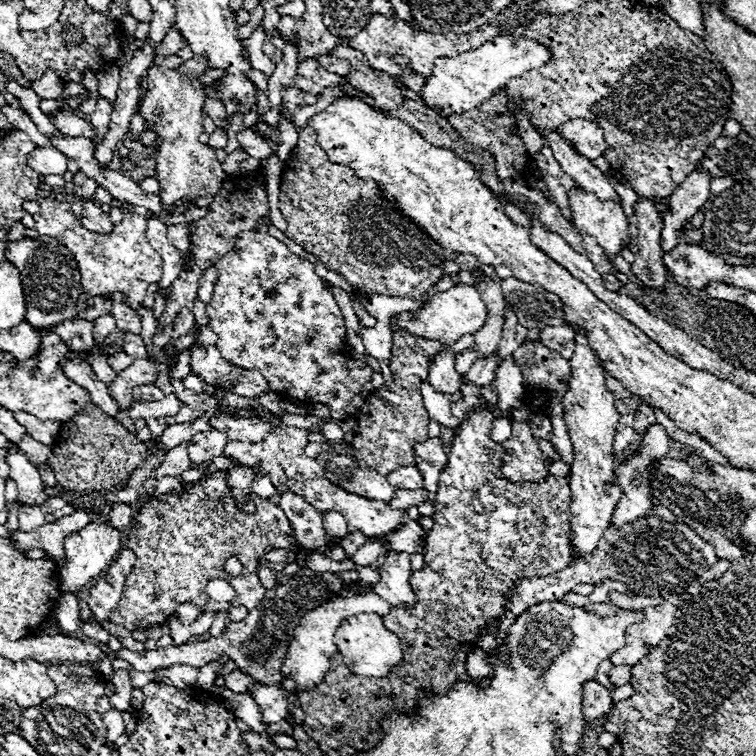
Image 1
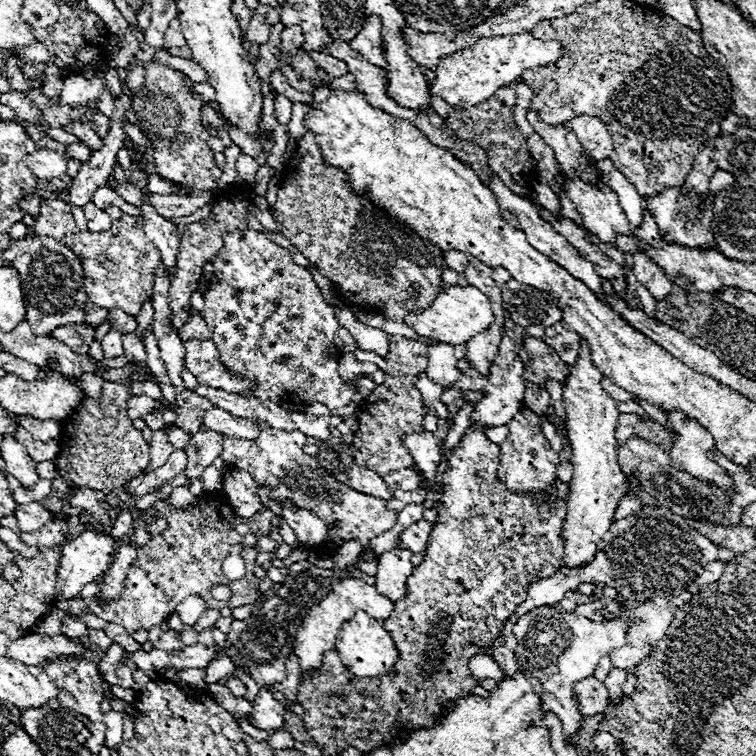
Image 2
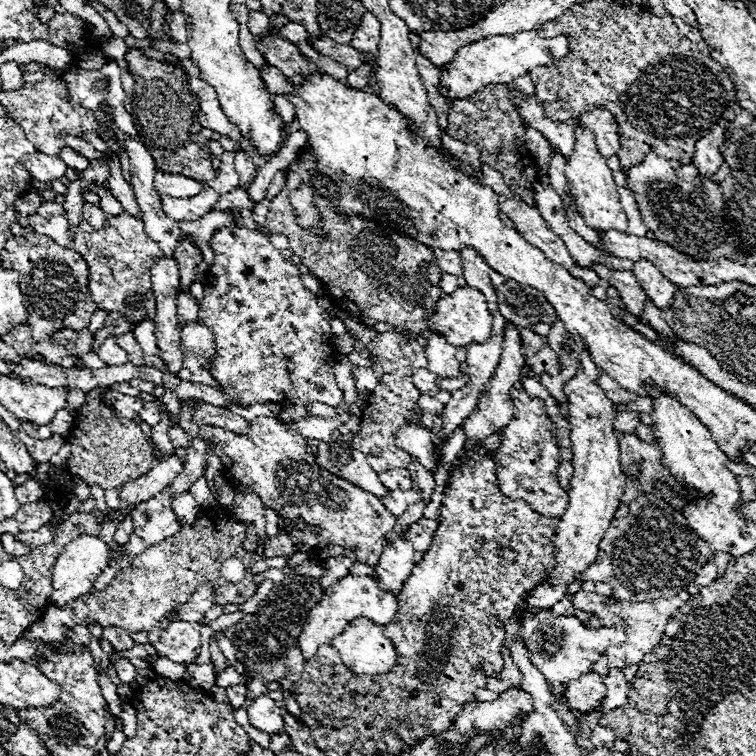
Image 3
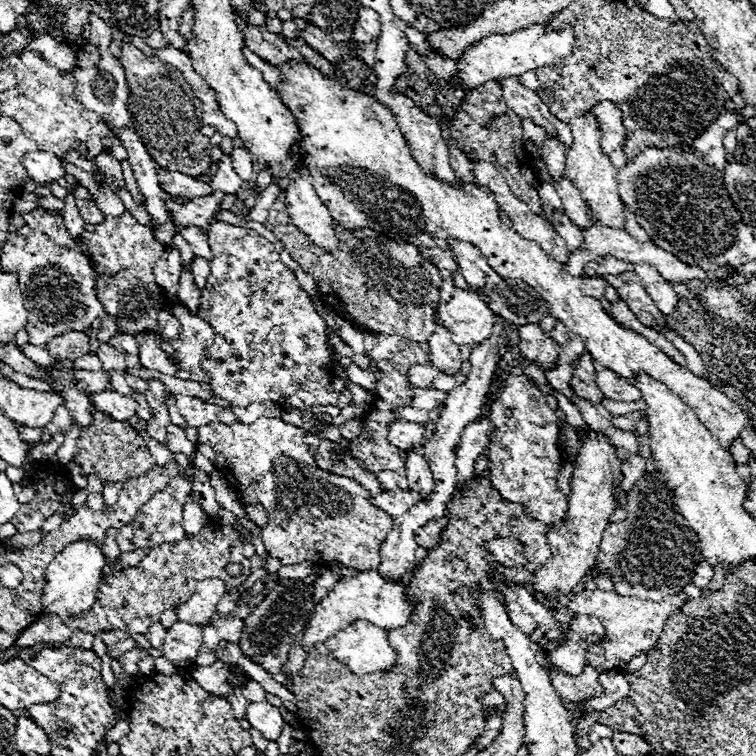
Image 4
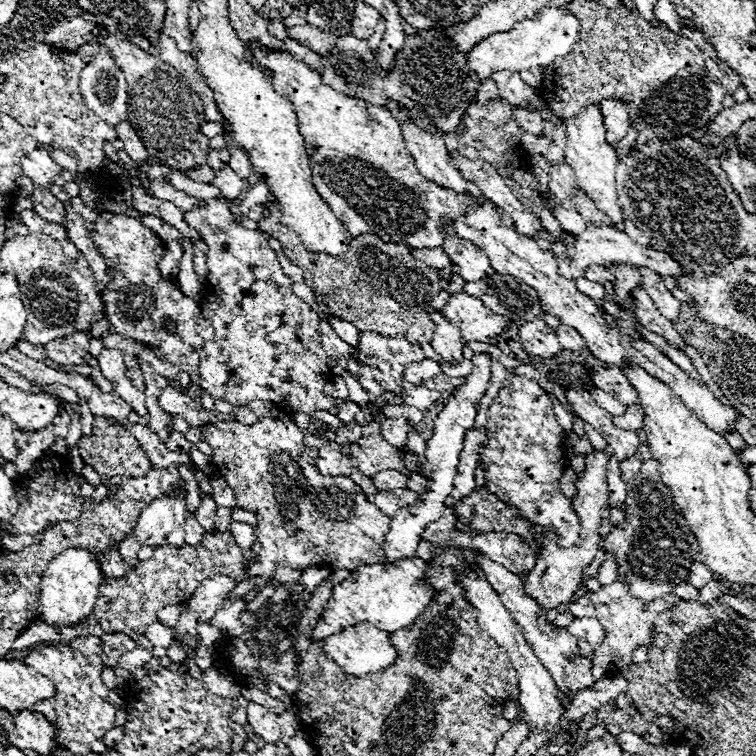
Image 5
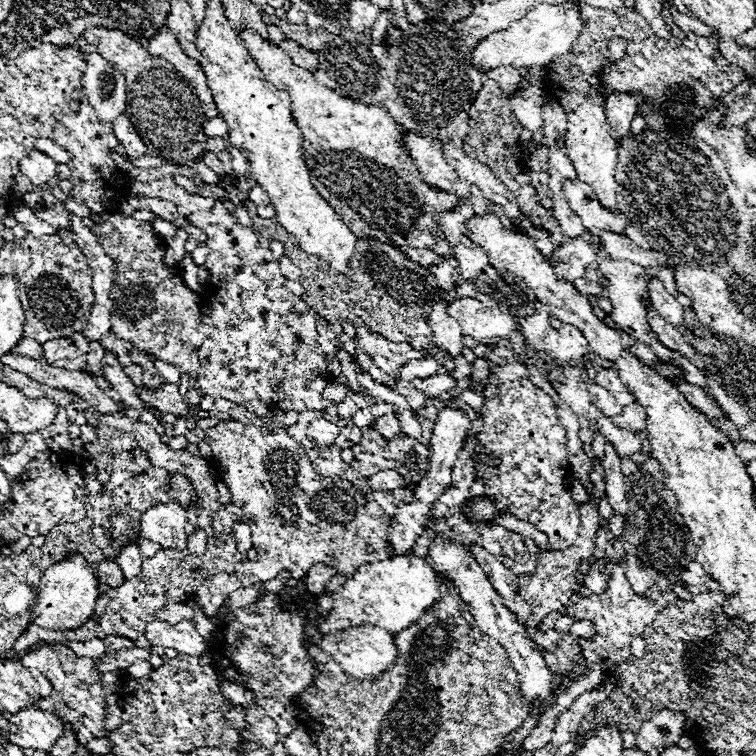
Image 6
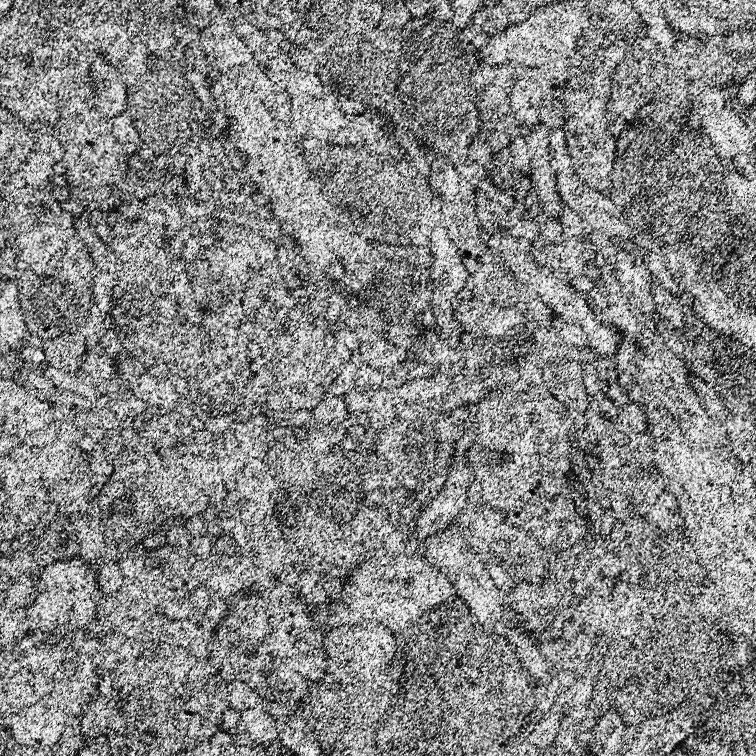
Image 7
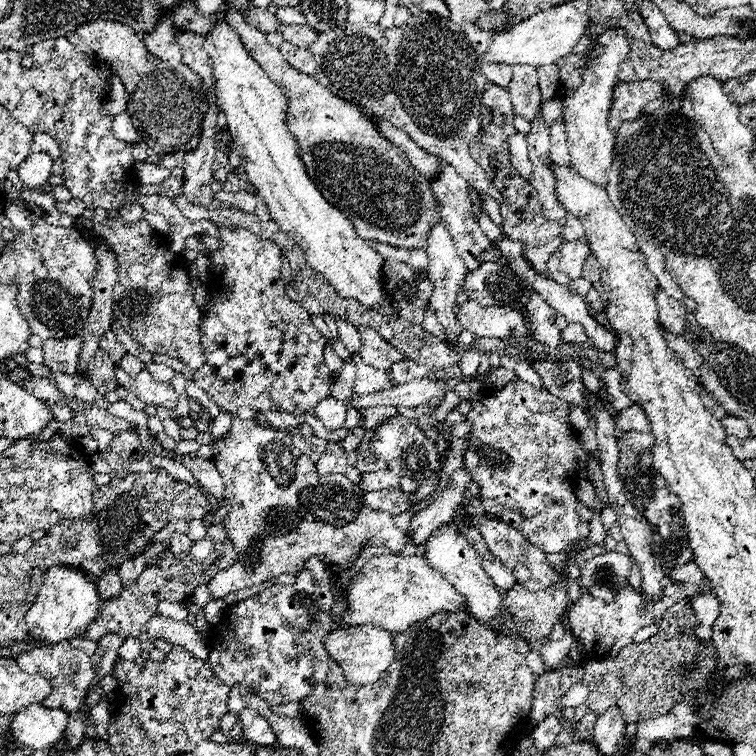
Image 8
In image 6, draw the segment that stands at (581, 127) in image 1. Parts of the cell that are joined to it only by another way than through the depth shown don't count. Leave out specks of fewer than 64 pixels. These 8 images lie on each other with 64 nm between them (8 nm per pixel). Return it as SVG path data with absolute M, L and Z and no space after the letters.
M608 92L604 96L606 120L612 136L624 138L630 132L630 122L642 102L644 96L640 92Z

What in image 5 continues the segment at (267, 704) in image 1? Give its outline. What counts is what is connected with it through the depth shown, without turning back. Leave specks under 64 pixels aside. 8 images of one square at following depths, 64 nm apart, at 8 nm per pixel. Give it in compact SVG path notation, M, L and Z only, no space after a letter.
M254 702L248 704L248 724L266 744L276 744L280 740L280 724L276 722L276 716L264 706Z

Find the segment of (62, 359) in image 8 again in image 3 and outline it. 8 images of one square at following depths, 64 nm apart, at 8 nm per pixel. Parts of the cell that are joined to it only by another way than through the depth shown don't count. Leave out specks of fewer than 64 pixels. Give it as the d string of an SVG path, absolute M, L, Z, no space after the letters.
M66 328L62 332L56 332L52 336L52 340L56 340L58 344L62 344L70 356L80 358L82 354L88 354L92 350L94 336L88 332L88 328L84 328L82 332L74 332L74 330Z

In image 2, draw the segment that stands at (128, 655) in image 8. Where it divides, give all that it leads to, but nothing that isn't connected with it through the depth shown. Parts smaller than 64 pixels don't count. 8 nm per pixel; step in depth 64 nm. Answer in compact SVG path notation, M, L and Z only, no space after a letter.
M118 664L118 666L116 666L116 676L118 676L118 684L120 684L122 688L132 688L132 686L134 686L132 668L128 668L126 664Z

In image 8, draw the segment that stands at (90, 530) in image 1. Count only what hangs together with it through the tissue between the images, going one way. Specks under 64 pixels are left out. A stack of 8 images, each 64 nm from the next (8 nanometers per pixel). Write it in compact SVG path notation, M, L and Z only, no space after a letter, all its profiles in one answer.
M52 568L48 570L36 600L30 606L30 612L26 612L26 618L24 618L26 628L34 640L54 646L58 642L80 636L88 628L88 624L96 618L100 604L102 602L96 594L94 582L88 576L84 576L80 570Z

